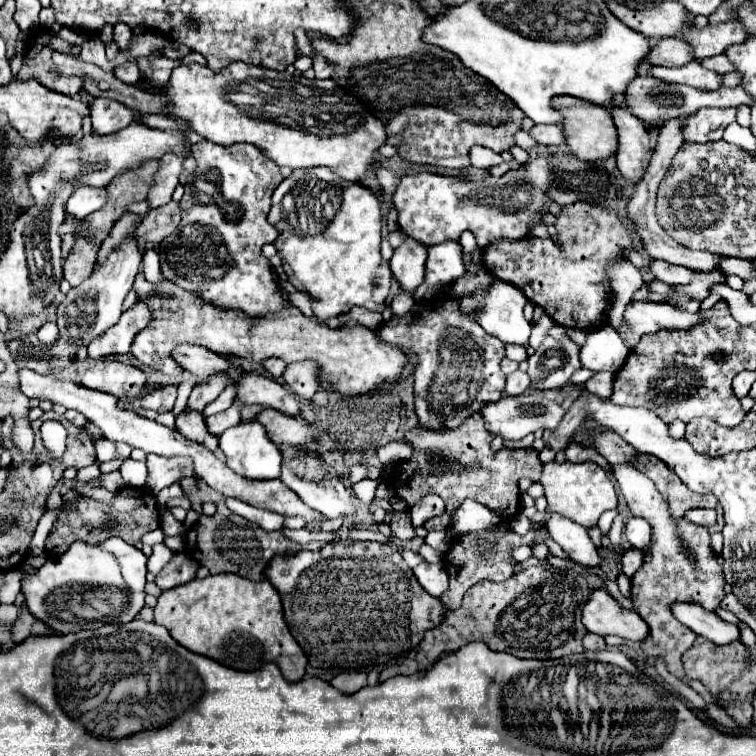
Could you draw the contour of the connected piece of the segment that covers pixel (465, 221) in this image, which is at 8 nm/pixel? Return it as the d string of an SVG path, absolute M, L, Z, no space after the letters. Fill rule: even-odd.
M544 158L530 160L524 168L506 172L504 176L488 176L482 180L464 180L464 178L442 178L438 174L412 174L404 176L398 184L398 190L394 192L394 206L398 210L398 226L414 240L422 242L424 246L434 246L446 240L458 240L464 230L472 230L476 236L476 242L480 248L486 248L494 240L522 240L526 238L526 232L534 220L540 220L544 212L548 212L550 204L550 166Z

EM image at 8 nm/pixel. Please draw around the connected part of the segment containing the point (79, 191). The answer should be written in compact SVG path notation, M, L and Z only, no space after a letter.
M78 186L74 194L68 200L68 214L76 220L84 220L88 214L102 208L106 202L106 190L104 188L90 188L90 186Z

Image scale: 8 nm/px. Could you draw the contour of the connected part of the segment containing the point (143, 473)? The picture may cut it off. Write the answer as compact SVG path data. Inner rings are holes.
M126 460L120 468L120 474L126 482L126 486L144 486L146 478L148 478L148 470L144 462L136 462L136 460Z

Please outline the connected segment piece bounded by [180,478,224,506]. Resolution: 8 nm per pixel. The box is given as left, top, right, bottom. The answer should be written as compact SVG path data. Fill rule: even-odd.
M184 478L180 482L180 486L184 488L184 492L188 494L192 506L202 506L204 502L214 502L220 504L224 502L224 498L220 494L216 494L214 490L210 490L208 486L204 486L202 482L198 482L198 478Z

